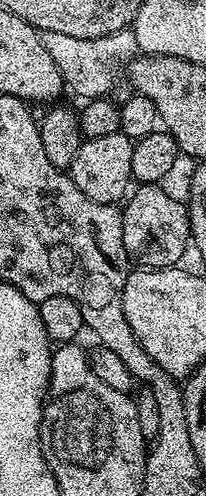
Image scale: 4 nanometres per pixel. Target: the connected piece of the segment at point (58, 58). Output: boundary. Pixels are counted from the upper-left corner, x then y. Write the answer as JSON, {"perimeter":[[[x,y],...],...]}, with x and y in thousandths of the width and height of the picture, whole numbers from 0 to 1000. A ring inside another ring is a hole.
{"perimeter":[[[626,56],[471,79],[359,77],[335,69],[209,63],[194,83],[262,119],[267,133],[286,135],[311,175],[403,202],[515,196],[568,157],[568,145],[592,143],[670,111],[655,73]]]}

